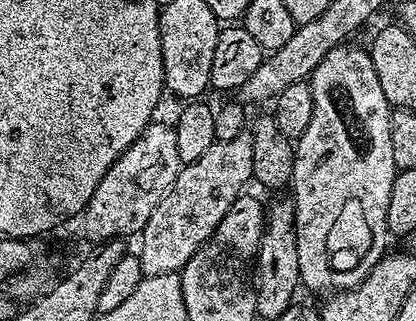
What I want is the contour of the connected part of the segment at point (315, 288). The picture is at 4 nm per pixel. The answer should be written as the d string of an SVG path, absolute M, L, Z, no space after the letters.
M346 43L336 45L315 67L315 71L308 77L309 86L313 95L313 110L311 111L311 123L307 123L307 131L295 143L293 154L293 180L291 182L291 200L295 211L295 231L297 232L297 250L299 251L299 271L301 272L301 285L309 288L313 293L325 293L332 295L341 292L342 289L354 289L363 281L379 263L379 259L387 252L385 237L389 233L387 227L387 203L391 200L391 183L397 178L398 169L395 167L395 159L391 155L391 123L389 115L391 106L387 95L383 95L383 87L379 84L379 75L375 75L375 63L369 57L368 48Z

